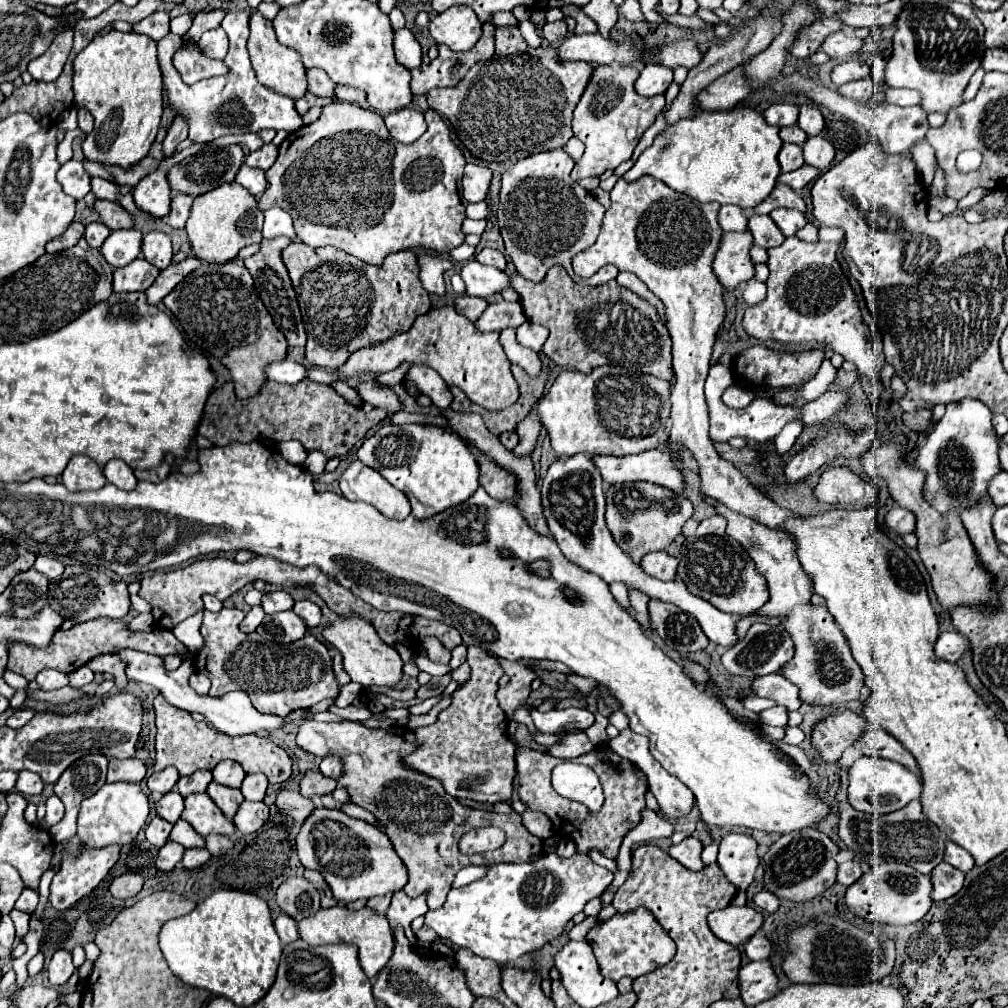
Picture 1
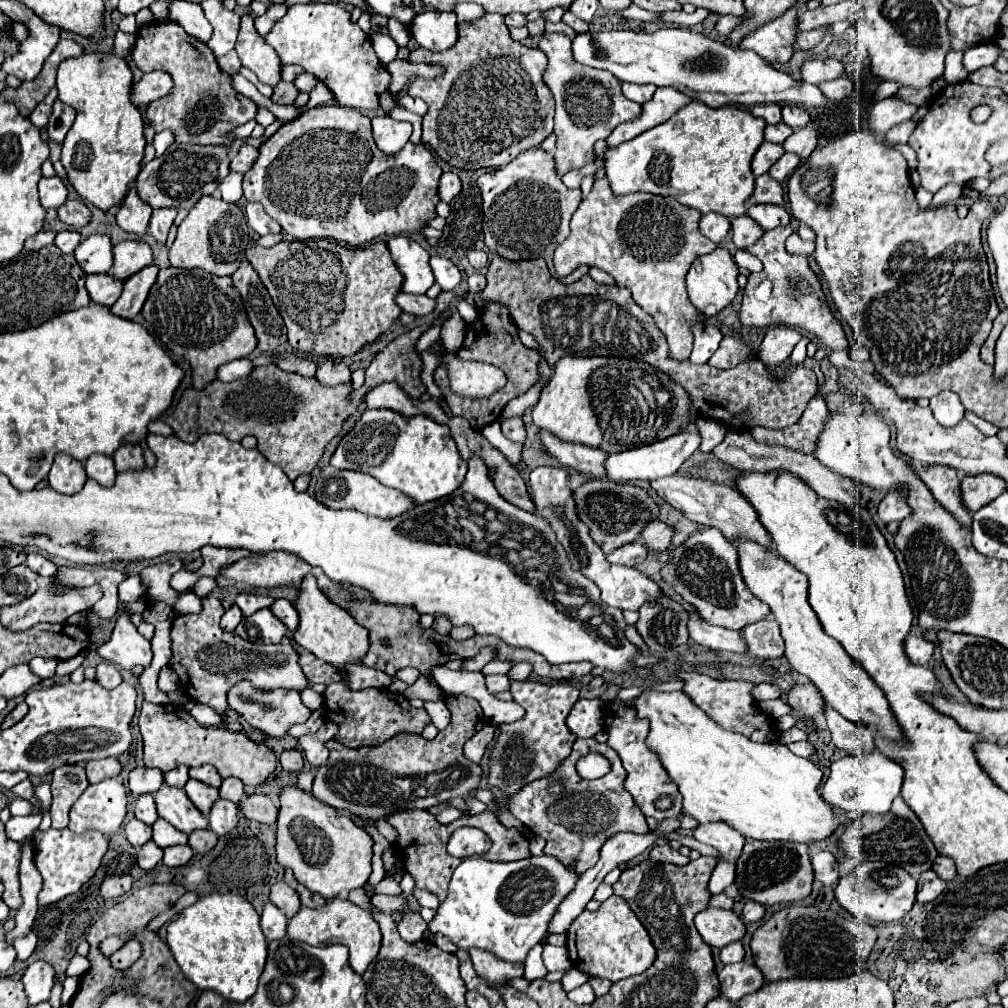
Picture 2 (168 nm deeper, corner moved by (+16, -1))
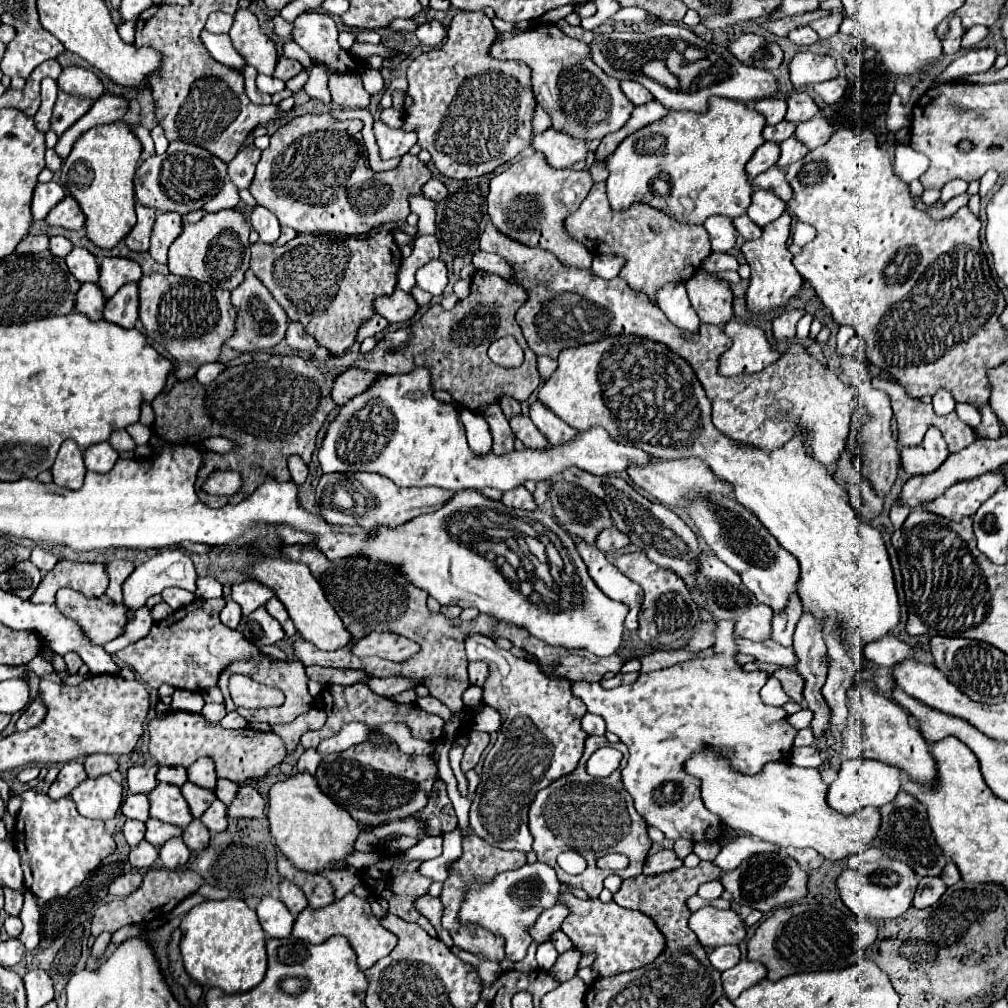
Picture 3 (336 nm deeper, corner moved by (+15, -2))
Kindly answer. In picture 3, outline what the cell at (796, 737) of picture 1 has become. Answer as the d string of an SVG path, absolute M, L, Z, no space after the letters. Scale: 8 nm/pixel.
M793 746L793 750L789 752L789 760L797 766L803 766L803 768L817 768L821 766L821 754L817 748L813 746Z

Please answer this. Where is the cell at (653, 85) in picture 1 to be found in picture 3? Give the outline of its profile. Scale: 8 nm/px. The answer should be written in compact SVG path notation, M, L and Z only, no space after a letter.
M623 80L623 82L621 82L621 90L625 92L625 96L627 96L635 106L653 100L653 94L649 94L649 90L645 90L641 84L637 84L637 82L633 82L633 80Z

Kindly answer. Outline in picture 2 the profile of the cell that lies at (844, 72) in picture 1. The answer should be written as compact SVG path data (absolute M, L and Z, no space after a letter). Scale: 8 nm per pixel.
M808 59L808 61L804 61L804 65L800 69L802 81L814 83L814 85L836 79L842 73L844 73L844 65L836 59Z

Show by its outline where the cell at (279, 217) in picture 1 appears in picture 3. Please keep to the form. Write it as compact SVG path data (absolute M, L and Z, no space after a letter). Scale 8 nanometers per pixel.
M259 204L253 206L249 220L251 220L251 226L259 232L261 242L273 244L273 242L279 238L279 232L281 232L281 230L279 230L279 222L277 222L275 214L269 212L267 208L263 208L263 206L259 206Z

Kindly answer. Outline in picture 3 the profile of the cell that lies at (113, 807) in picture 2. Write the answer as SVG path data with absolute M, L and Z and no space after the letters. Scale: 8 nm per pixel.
M109 774L99 776L99 778L87 778L81 782L71 798L77 804L77 810L85 818L95 818L95 820L109 820L115 818L115 814L121 810L123 804L123 786L117 784Z

